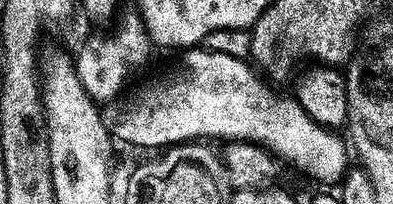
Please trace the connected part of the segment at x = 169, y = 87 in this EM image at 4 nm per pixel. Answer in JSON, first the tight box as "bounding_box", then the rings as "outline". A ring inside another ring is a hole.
{"bounding_box":[109,48,349,183],"outline":[[[194,48],[183,55],[182,68],[172,78],[160,80],[142,87],[125,108],[118,113],[114,123],[109,123],[112,136],[121,143],[132,144],[138,148],[166,150],[177,145],[210,140],[206,138],[224,138],[226,142],[251,142],[274,154],[274,156],[298,166],[308,175],[320,182],[341,183],[349,171],[347,143],[336,136],[324,140],[314,140],[316,127],[314,121],[304,110],[298,99],[278,96],[271,85],[259,76],[259,73],[242,58],[228,54],[211,52],[205,48]]]}

